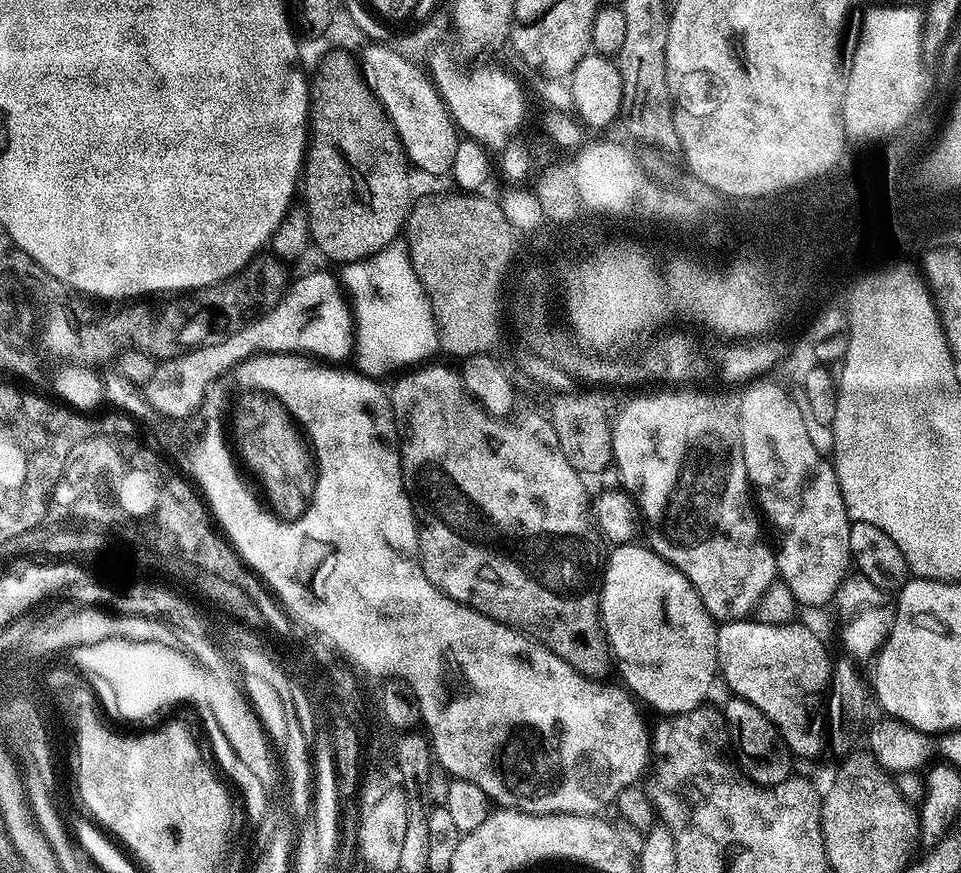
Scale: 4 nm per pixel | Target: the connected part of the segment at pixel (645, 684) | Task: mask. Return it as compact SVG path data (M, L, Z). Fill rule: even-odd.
M633 542L615 545L611 551L609 556L607 553L602 568L600 622L604 625L604 634L618 672L620 668L619 679L637 701L645 700L650 707L664 712L660 714L692 712L707 701L704 699L712 683L718 680L717 621L713 620L706 606L702 606L702 598L698 598L691 582L651 548Z

